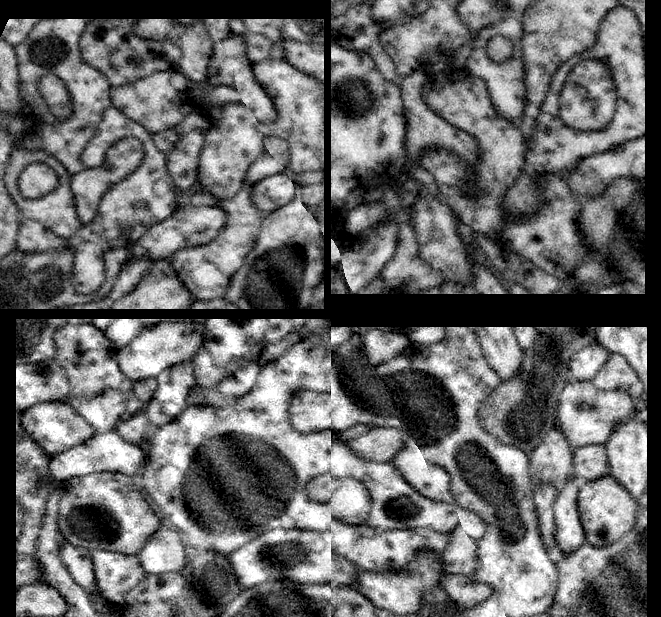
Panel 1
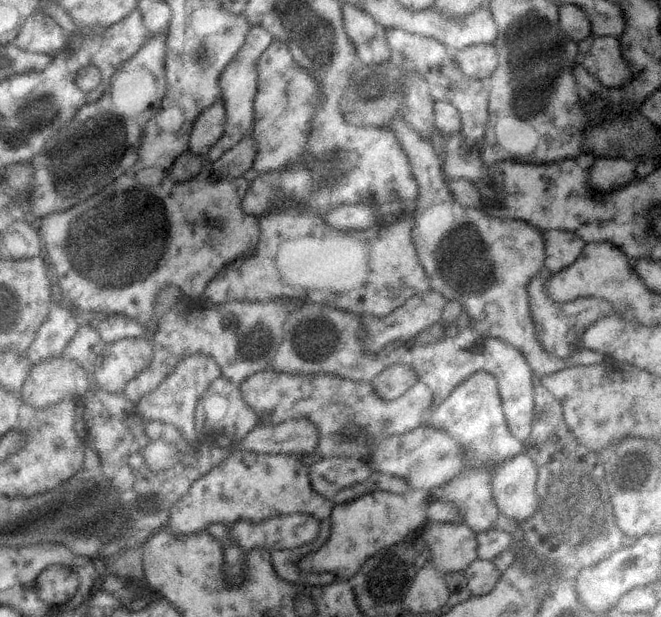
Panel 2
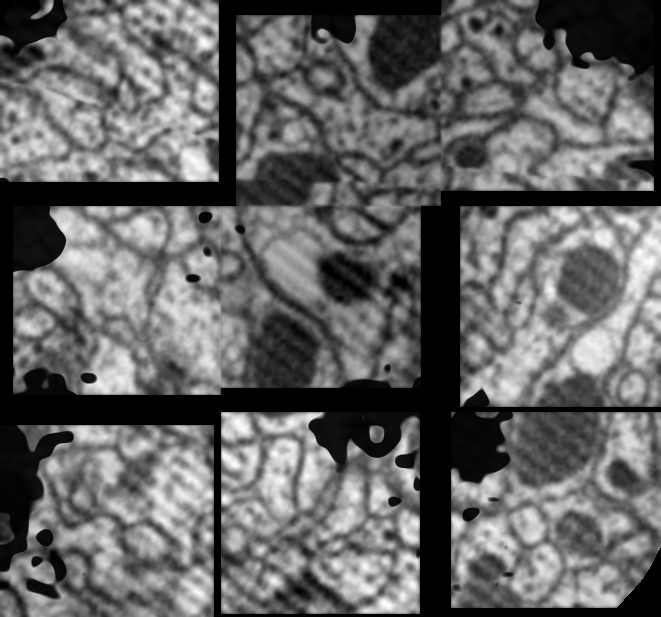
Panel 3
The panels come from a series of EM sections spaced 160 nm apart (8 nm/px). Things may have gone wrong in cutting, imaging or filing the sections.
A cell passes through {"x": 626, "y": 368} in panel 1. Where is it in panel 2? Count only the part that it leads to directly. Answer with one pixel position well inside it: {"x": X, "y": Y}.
{"x": 478, "y": 27}

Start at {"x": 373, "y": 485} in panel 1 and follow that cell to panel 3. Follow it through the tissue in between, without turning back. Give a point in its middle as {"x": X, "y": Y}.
{"x": 525, "y": 235}

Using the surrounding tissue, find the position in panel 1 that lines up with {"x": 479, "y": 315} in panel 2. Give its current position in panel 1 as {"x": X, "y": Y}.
{"x": 400, "y": 168}

